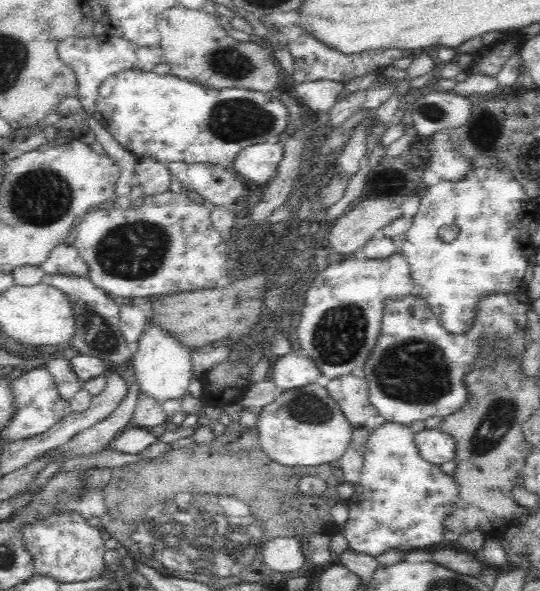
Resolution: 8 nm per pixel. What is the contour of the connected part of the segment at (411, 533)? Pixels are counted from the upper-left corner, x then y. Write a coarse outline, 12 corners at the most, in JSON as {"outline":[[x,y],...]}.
{"outline":[[385,422],[344,501],[348,548],[380,556],[443,538],[453,478]]}

